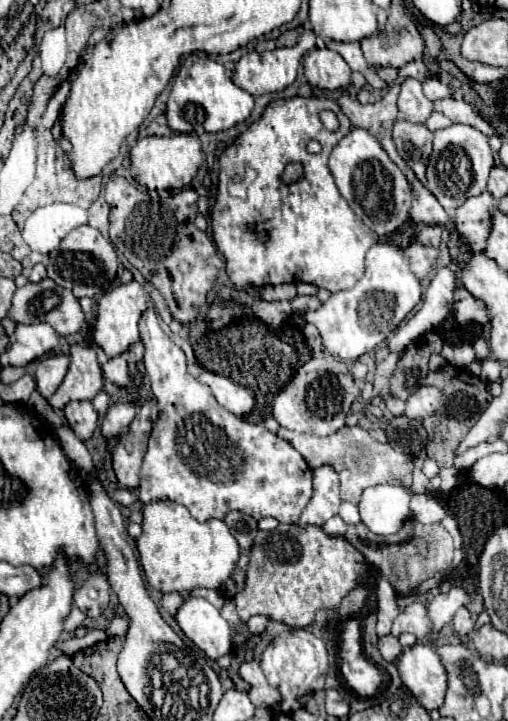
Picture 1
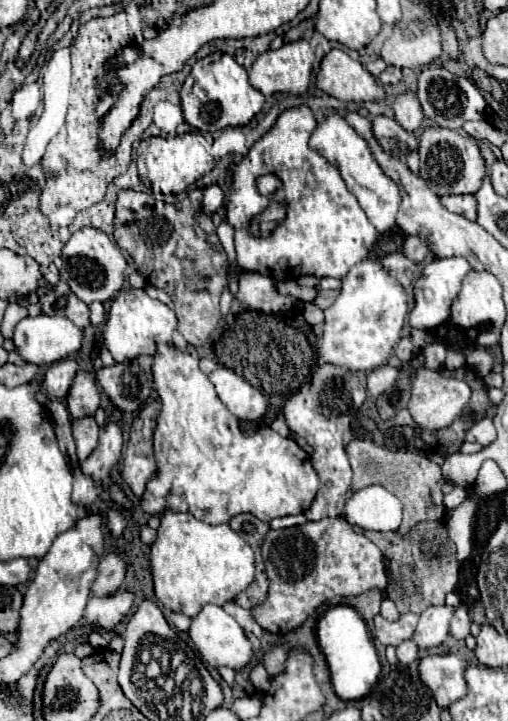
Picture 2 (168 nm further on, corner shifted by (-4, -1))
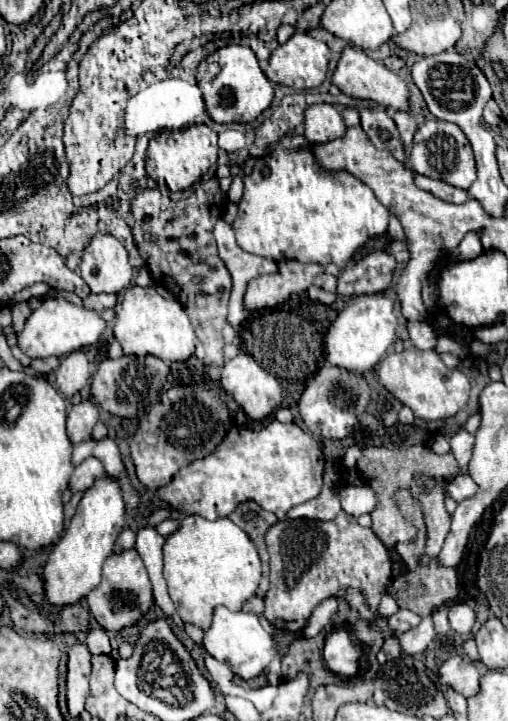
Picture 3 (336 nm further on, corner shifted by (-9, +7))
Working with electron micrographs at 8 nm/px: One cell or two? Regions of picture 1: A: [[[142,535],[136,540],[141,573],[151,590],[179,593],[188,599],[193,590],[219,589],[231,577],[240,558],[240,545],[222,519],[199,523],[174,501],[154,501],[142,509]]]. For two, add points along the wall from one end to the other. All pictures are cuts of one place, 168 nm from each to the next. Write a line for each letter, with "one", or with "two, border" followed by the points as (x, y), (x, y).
A: one

